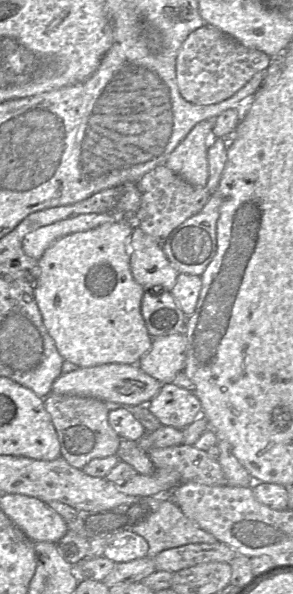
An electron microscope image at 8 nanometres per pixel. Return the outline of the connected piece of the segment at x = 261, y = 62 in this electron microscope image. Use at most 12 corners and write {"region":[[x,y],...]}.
{"region":[[210,25],[176,59],[181,96],[221,102],[272,58]]}

